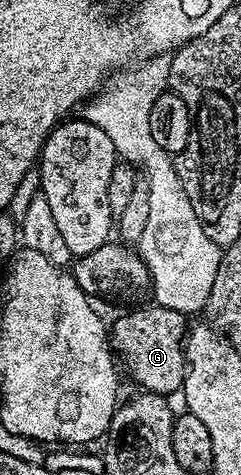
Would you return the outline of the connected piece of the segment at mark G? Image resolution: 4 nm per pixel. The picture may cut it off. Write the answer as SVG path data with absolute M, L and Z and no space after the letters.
M158 305L139 307L136 311L127 311L109 327L109 339L116 356L127 366L127 371L140 383L144 392L166 397L173 396L183 386L187 372L185 356L185 336L189 330L188 316L173 309Z

